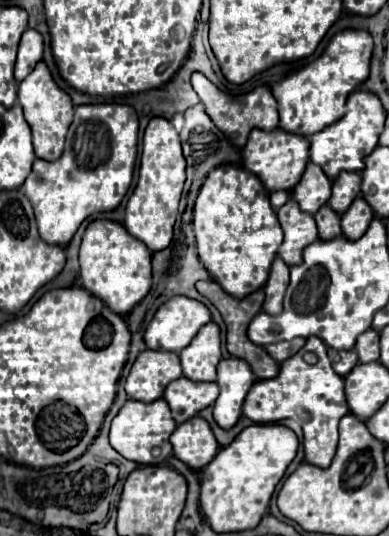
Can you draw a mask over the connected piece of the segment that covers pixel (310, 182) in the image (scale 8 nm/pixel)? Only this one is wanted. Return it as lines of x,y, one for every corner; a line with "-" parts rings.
308,164
302,180
292,190
292,198
300,204
300,208
308,214
316,214
320,206
324,206
330,198
330,178
322,172
320,166

